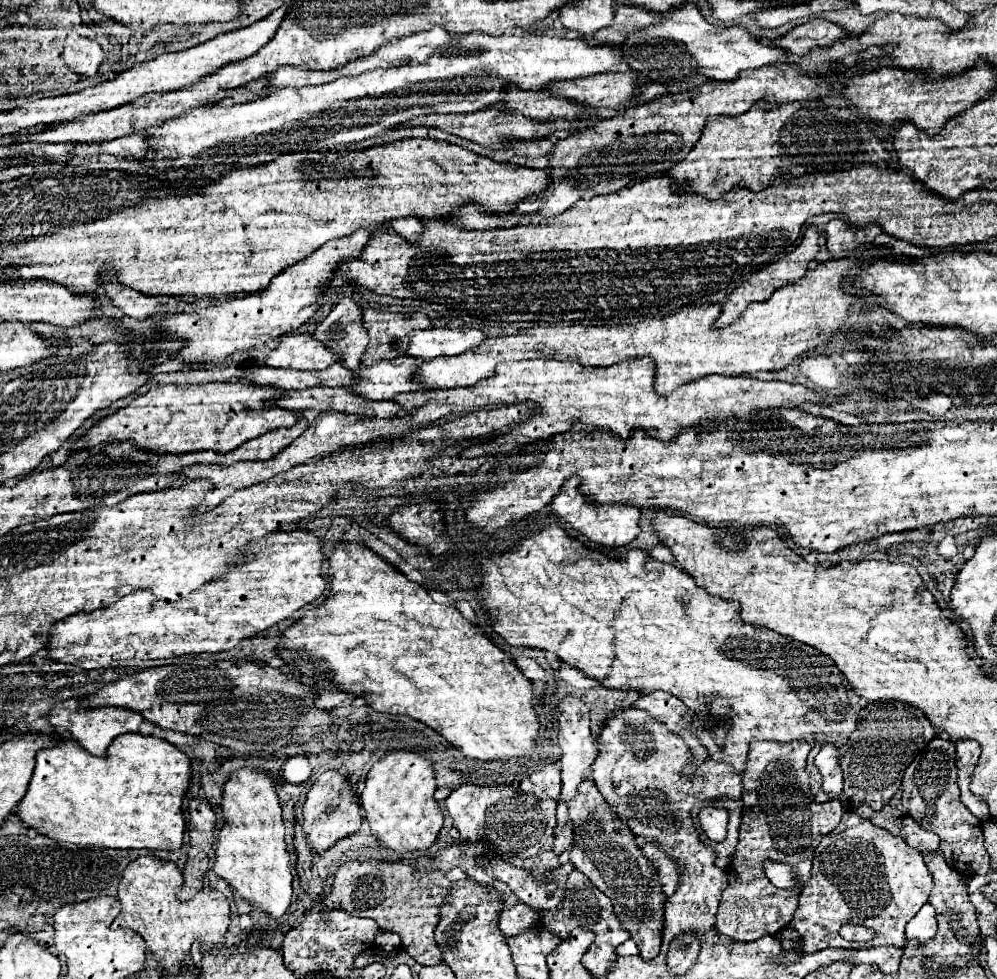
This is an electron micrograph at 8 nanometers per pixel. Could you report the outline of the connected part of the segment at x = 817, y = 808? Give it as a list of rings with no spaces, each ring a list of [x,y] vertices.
[[[795,739],[789,743],[753,741],[749,745],[743,777],[743,817],[739,825],[739,843],[731,855],[727,887],[721,893],[717,909],[717,929],[737,941],[755,941],[765,935],[775,935],[789,925],[797,909],[797,893],[801,887],[777,889],[763,875],[765,857],[793,865],[799,875],[799,885],[809,879],[811,859],[821,839],[839,825],[843,807],[839,799],[817,803],[811,793],[811,777],[805,771],[809,749],[807,741]]]

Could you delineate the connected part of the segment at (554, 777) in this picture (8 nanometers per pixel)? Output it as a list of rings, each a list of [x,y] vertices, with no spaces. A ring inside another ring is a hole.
[[[545,761],[545,767],[539,767],[535,773],[525,777],[519,784],[521,793],[537,795],[537,797],[553,797],[557,799],[561,793],[561,771],[555,761]]]

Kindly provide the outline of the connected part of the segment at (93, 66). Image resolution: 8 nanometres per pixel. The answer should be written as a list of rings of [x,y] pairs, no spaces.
[[[72,32],[65,40],[63,57],[74,72],[83,76],[94,76],[99,68],[96,61],[103,60],[104,53],[95,40]]]

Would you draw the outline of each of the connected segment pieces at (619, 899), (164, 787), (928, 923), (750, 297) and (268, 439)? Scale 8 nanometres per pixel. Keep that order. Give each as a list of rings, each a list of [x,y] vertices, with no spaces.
[[[583,779],[577,787],[577,795],[565,801],[565,805],[575,833],[569,849],[571,863],[611,899],[613,911],[617,913],[623,929],[627,929],[631,939],[637,943],[639,955],[645,961],[651,961],[661,951],[663,905],[667,903],[657,869],[637,847],[635,835],[625,819],[621,819],[621,815],[601,797],[593,781]]]
[[[123,733],[113,739],[105,757],[91,755],[81,749],[71,737],[57,737],[57,743],[49,749],[41,749],[35,755],[35,769],[25,797],[17,807],[17,817],[35,829],[37,833],[75,845],[101,845],[113,849],[179,849],[183,843],[185,819],[183,819],[183,795],[191,781],[191,763],[185,753],[177,751],[171,743],[141,735]]]
[[[927,903],[909,923],[907,923],[907,937],[913,937],[917,941],[927,941],[935,935],[937,929],[937,915],[935,909]]]
[[[765,266],[760,269],[760,272],[751,275],[749,281],[741,283],[741,287],[743,287],[743,307],[747,307],[749,303],[755,303],[755,301],[769,299],[773,295],[773,291],[777,291],[779,287],[789,283],[787,279],[775,279],[773,275],[765,275],[763,269],[765,269]]]
[[[297,419],[297,423],[289,429],[275,429],[275,431],[269,431],[257,439],[253,439],[253,445],[255,445],[255,455],[253,455],[253,461],[265,457],[265,459],[271,459],[277,455],[282,449],[285,449],[289,443],[293,443],[307,427],[307,419]]]

